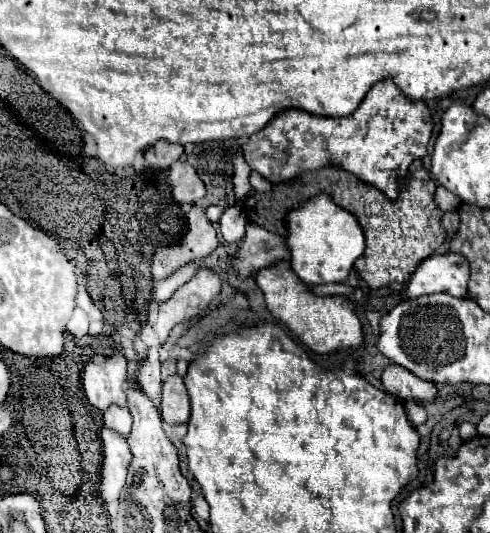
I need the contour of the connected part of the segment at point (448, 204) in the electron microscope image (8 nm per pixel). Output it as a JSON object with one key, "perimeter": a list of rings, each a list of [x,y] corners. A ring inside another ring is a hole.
{"perimeter":[[[437,186],[437,192],[435,192],[435,204],[439,206],[439,210],[447,212],[447,210],[457,210],[457,208],[461,206],[461,200],[459,200],[455,194],[447,192],[443,186]]]}

